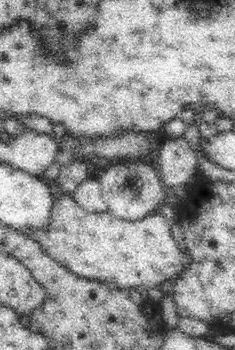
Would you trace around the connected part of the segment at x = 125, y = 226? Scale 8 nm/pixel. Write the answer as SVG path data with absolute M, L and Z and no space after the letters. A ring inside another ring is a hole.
M58 193L55 196L51 224L46 230L29 232L30 237L59 264L77 276L87 277L89 280L108 282L115 287L123 289L155 288L169 278L179 278L185 271L185 266L190 264L191 255L181 254L173 235L169 232L169 222L165 222L163 215L155 212L137 222L121 220L113 216L108 210L98 213L87 212L77 204L69 195Z

